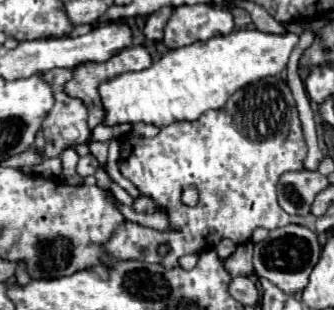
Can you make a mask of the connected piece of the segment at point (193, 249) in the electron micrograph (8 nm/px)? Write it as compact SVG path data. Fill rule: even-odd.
M281 75L265 77L257 83L251 83L249 87L235 91L225 103L225 107L217 111L205 111L205 115L201 115L195 121L171 123L151 139L133 137L133 133L121 137L121 151L117 161L121 175L127 177L143 195L151 197L157 203L157 207L167 213L171 229L117 229L113 233L113 239L105 243L105 259L137 259L147 263L161 263L165 269L173 269L181 255L209 251L221 239L231 239L237 245L247 243L257 227L271 231L289 223L307 225L305 217L289 215L277 203L279 177L287 171L301 171L305 155L307 145L297 117L295 99L291 95L291 89L287 87L287 81ZM189 185L197 187L199 191L199 203L195 207L187 207L181 201L181 193ZM161 243L171 245L171 251L165 257L157 255L157 247Z

